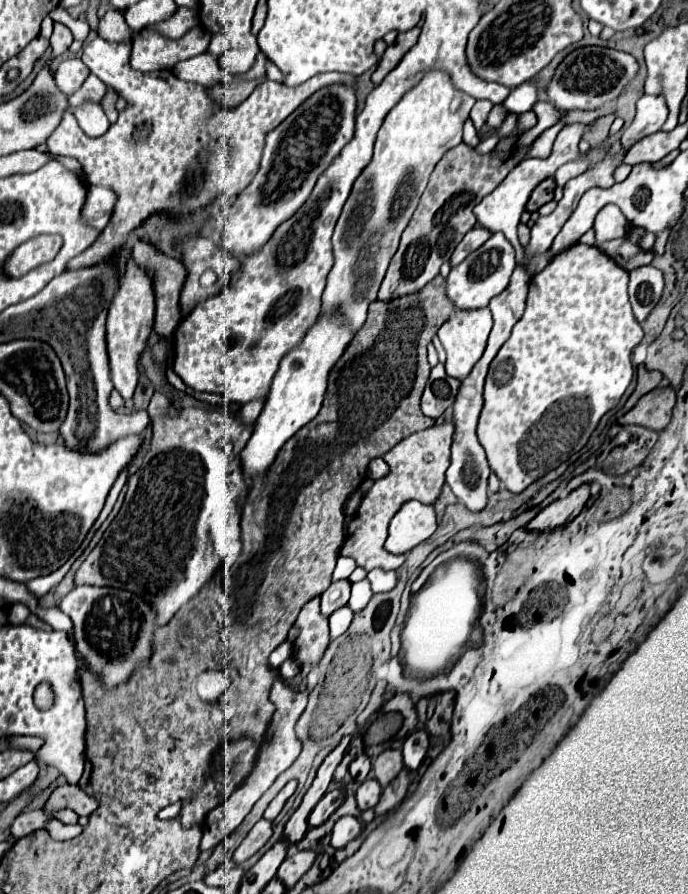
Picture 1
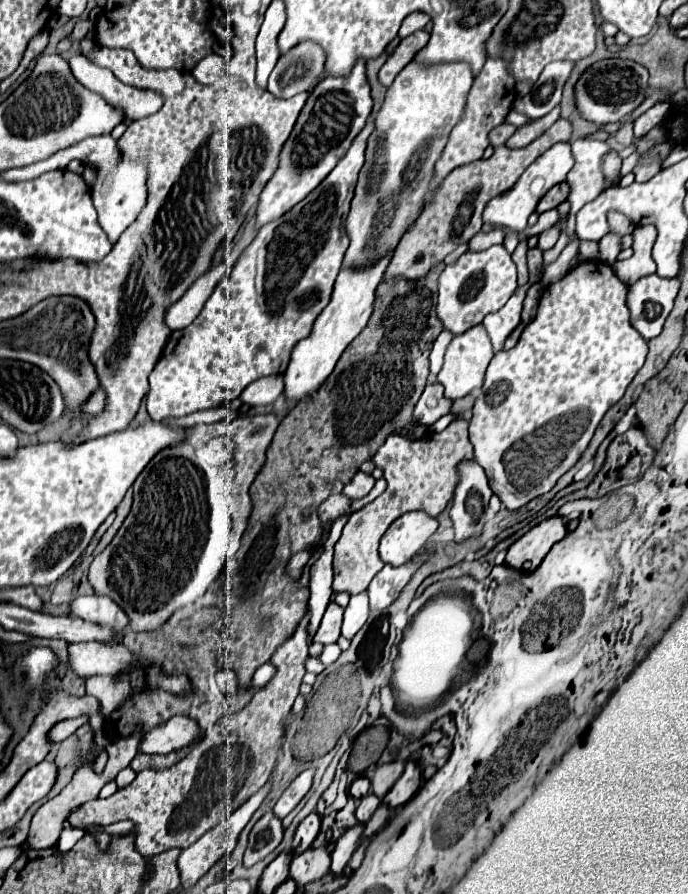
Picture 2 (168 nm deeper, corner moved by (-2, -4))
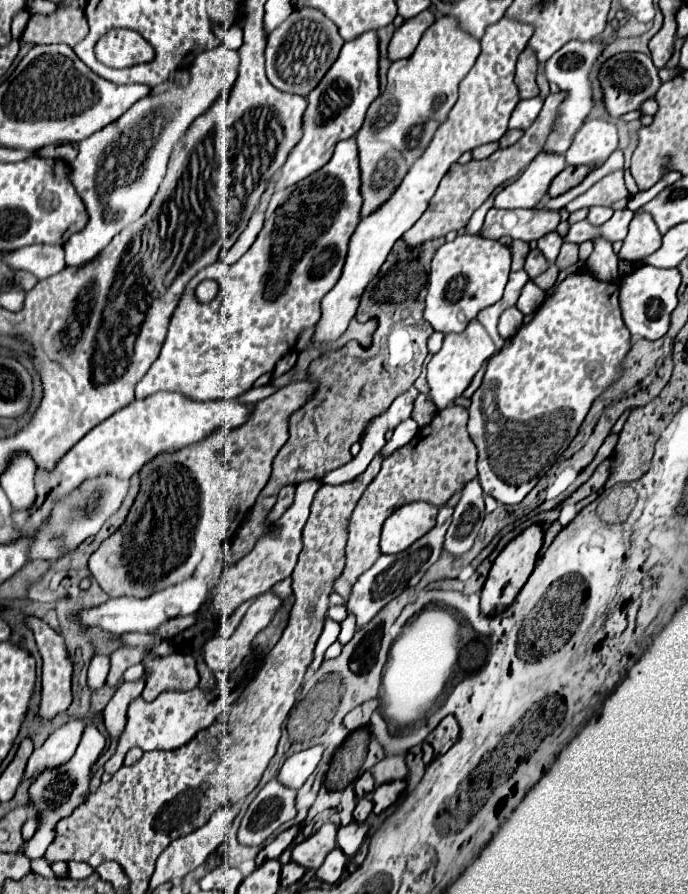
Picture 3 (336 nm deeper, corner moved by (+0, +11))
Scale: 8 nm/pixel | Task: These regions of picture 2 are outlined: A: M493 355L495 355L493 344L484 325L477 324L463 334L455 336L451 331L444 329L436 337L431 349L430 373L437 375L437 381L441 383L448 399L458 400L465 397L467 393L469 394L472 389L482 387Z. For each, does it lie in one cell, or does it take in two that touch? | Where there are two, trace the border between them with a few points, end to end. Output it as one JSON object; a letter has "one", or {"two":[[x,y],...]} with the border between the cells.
{"A":{"two":[[453,335],[446,346],[443,362],[437,375]]}}

